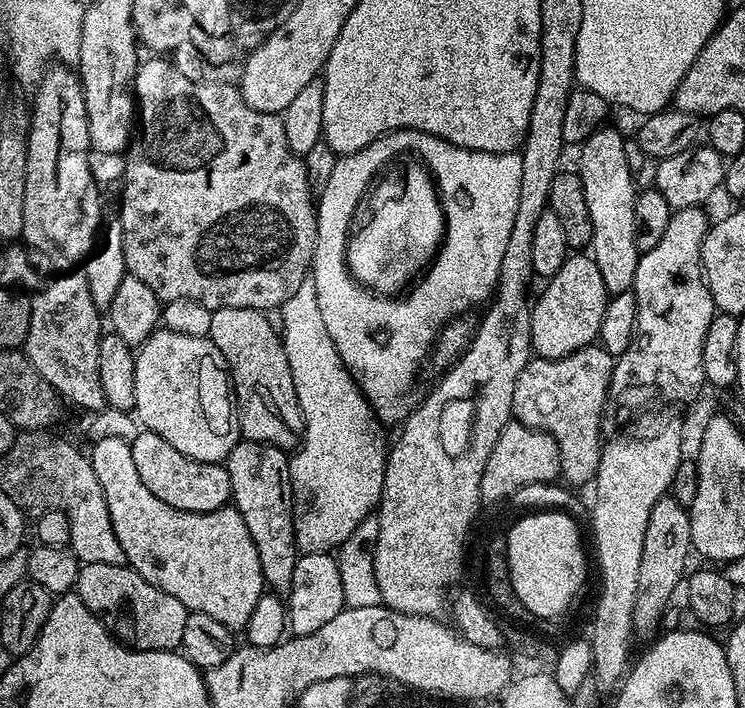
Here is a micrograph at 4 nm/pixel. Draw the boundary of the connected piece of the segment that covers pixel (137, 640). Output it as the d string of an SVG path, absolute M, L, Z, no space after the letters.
M85 564L76 579L74 592L82 598L82 602L86 602L88 609L106 625L108 631L129 648L138 652L170 652L180 648L189 614L187 606L178 602L174 594L166 594L166 590L146 582L146 578L139 576L134 569L124 564Z

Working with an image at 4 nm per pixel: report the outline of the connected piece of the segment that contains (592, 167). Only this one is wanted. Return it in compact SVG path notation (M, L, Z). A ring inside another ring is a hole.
M612 127L599 128L590 139L584 141L579 149L581 152L578 171L590 206L592 222L590 255L596 261L598 270L602 270L602 278L609 293L617 294L631 289L642 253L640 247L636 245L638 183L627 162L629 145L624 144L623 134Z

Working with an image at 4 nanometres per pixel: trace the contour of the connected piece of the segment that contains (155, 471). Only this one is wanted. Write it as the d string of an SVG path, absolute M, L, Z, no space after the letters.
M147 430L140 432L130 440L134 467L138 469L138 478L142 478L142 486L146 486L146 490L150 490L154 498L183 512L217 512L231 501L230 474L223 463L197 462L174 450L174 446L166 442L166 438L158 438L158 434Z

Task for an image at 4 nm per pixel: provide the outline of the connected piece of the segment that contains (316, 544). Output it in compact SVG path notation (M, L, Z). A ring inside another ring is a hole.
M306 282L300 289L290 297L282 306L284 312L284 328L282 324L282 339L286 350L286 362L290 362L290 374L294 378L294 390L298 394L300 409L304 415L304 438L299 450L290 460L290 478L292 479L292 502L294 505L294 530L296 531L296 546L301 553L305 552L326 552L331 553L339 549L354 534L362 521L369 519L377 511L384 493L384 476L388 471L388 456L390 453L390 440L384 437L385 425L376 416L374 409L368 404L364 392L356 384L356 380L350 374L350 370L342 362L338 352L338 346L334 344L334 338L330 336L330 330L326 330L326 321L322 318L322 309L318 306L318 294L316 286Z

